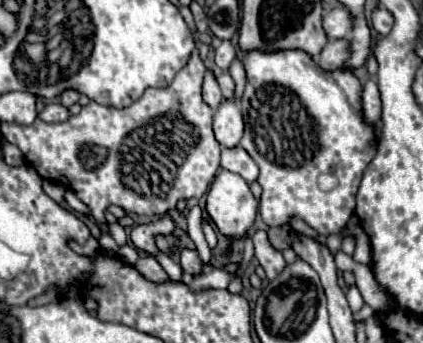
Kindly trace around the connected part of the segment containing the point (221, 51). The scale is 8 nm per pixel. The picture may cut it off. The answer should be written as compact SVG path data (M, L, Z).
M223 41L219 45L219 49L215 51L215 63L217 63L217 67L221 67L223 71L227 71L233 59L237 59L237 49L231 45L231 41Z

